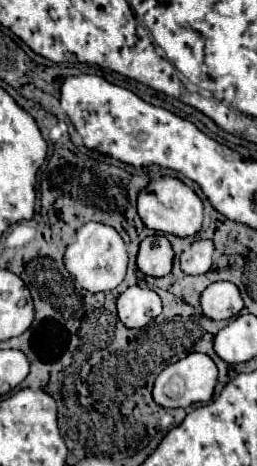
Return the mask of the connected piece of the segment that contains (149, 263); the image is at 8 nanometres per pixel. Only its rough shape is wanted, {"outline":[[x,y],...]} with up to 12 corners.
{"outline":[[165,235],[141,241],[137,267],[165,277],[173,267],[173,247]]}

